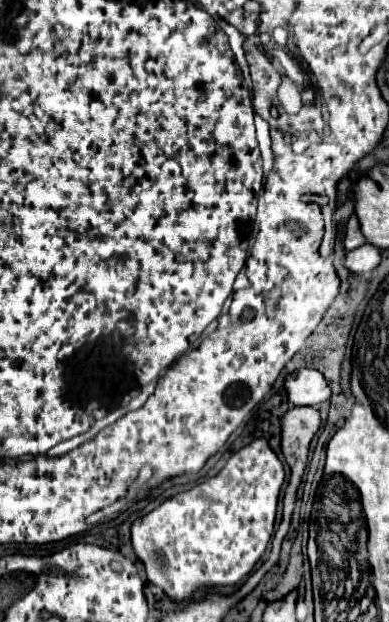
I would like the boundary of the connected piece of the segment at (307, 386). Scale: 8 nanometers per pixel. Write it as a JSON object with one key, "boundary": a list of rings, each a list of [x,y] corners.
{"boundary":[[[316,369],[294,371],[286,377],[284,389],[290,405],[320,405],[332,395],[324,375]]]}

